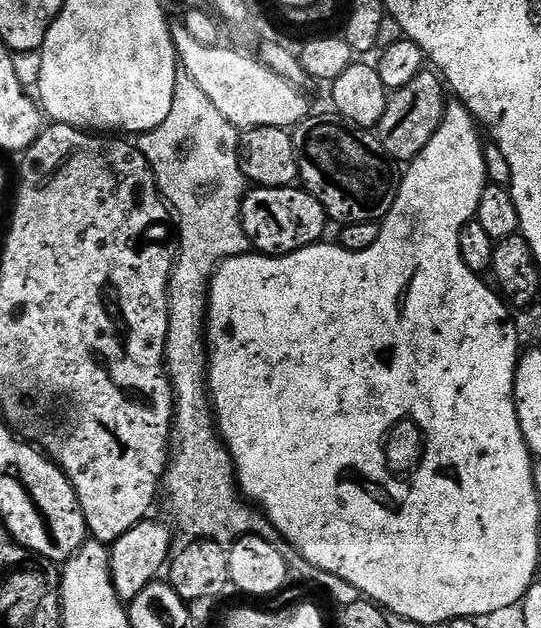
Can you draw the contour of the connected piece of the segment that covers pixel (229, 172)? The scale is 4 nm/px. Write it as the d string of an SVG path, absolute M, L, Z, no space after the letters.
M180 72L177 73L176 83L174 84L174 104L170 104L170 113L166 115L166 120L162 120L162 124L158 124L158 128L154 128L149 134L139 135L134 142L136 149L142 152L142 156L146 156L146 160L152 169L152 174L156 178L156 186L159 188L165 203L170 207L171 213L174 215L175 225L178 227L176 263L172 265L172 278L168 282L168 339L166 340L166 348L164 349L164 365L168 368L168 379L172 382L172 397L174 399L174 441L170 446L168 468L164 475L162 486L166 494L168 490L168 502L172 505L172 512L176 516L177 527L175 526L175 529L177 531L180 529L182 533L188 534L184 536L192 540L210 540L225 548L231 547L232 543L237 542L240 538L261 538L262 540L266 540L270 545L276 547L276 551L282 556L282 560L286 560L289 575L296 577L297 574L300 578L309 578L310 581L317 582L330 597L337 598L337 603L340 606L345 606L346 604L357 601L358 591L346 580L342 580L325 570L320 570L314 564L307 562L290 543L281 539L280 534L272 527L270 520L264 515L263 510L253 506L251 502L242 497L240 487L236 485L236 465L232 462L232 454L228 451L228 447L224 445L224 440L220 437L217 427L214 425L214 411L210 401L210 387L208 384L208 351L206 349L208 287L212 281L213 274L216 273L216 267L220 265L223 259L233 258L239 254L247 254L250 250L250 243L244 231L244 222L240 219L240 209L244 203L246 193L246 179L240 167L240 135L241 131L238 127L230 124L230 120L226 120L226 116L222 116L222 112L218 112L218 108L214 108L213 102L207 98L206 92L202 92L202 88L198 88L198 84L194 84L194 80L190 80L188 74Z

